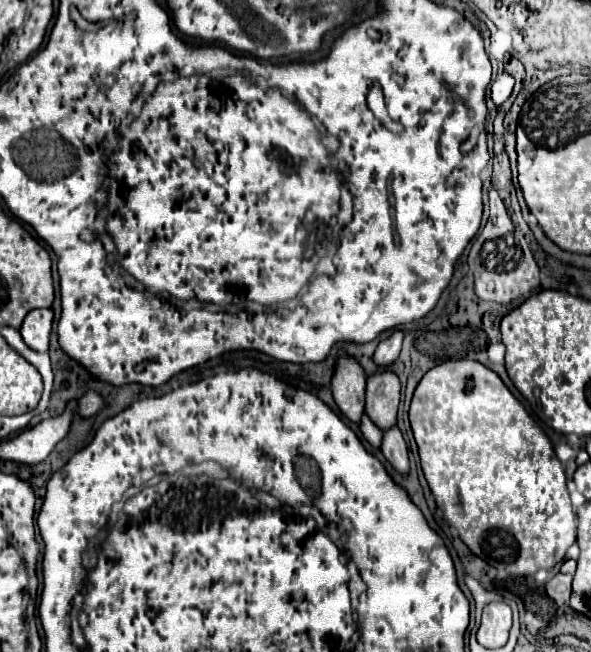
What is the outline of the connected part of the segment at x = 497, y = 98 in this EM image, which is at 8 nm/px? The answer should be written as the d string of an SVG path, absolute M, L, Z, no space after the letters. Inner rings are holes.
M508 72L498 74L494 84L492 84L492 100L494 100L494 104L500 106L512 94L512 88L514 88L514 76L510 76Z

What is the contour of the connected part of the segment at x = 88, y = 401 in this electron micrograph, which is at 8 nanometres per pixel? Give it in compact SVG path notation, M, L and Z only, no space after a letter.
M90 390L84 398L78 400L78 414L80 414L80 418L94 416L98 412L100 404L102 404L102 398L94 390Z

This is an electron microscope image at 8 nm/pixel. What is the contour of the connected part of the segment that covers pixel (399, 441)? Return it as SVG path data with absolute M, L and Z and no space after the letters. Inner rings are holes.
M396 426L390 428L388 432L384 432L382 454L398 474L408 476L408 472L410 472L408 448L406 448L406 442L404 442L404 438L402 438L402 434L400 434L400 430Z

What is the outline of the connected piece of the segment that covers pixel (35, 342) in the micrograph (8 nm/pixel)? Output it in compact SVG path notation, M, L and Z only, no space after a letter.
M36 308L36 310L30 310L26 314L24 324L20 328L20 334L32 350L36 350L36 352L46 352L48 350L52 318L54 316L52 316L50 308Z

